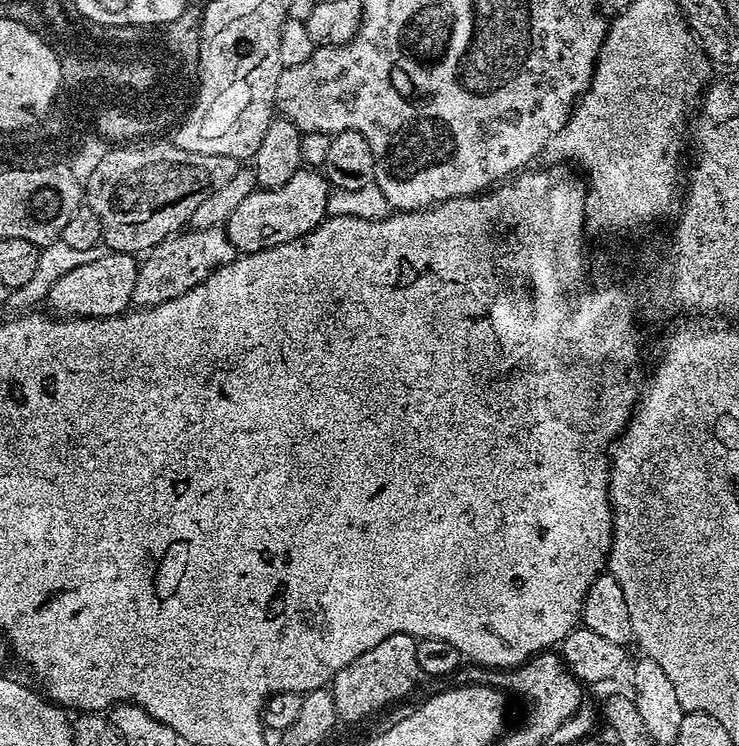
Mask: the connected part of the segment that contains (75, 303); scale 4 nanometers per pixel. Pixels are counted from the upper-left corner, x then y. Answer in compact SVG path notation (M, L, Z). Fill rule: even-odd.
M105 251L101 254L93 255L85 264L80 264L77 268L72 268L69 272L64 272L52 284L52 289L48 292L48 304L53 313L60 318L71 318L73 316L118 316L129 311L134 294L134 284L138 282L140 264L137 257L130 252Z

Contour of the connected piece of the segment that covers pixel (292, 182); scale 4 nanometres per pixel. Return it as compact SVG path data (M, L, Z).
M300 167L292 178L277 188L257 187L230 214L226 231L237 253L257 252L270 246L282 246L291 240L303 238L328 216L330 185L323 171L315 167Z

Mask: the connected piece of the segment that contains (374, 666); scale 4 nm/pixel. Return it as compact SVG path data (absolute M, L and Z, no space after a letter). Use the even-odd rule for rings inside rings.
M399 632L378 642L378 646L370 646L370 650L366 650L366 654L358 654L350 666L342 666L342 670L338 670L332 679L330 691L337 717L341 721L364 720L372 715L375 717L389 706L411 697L408 695L415 690L416 683L422 680L416 641L415 636Z

